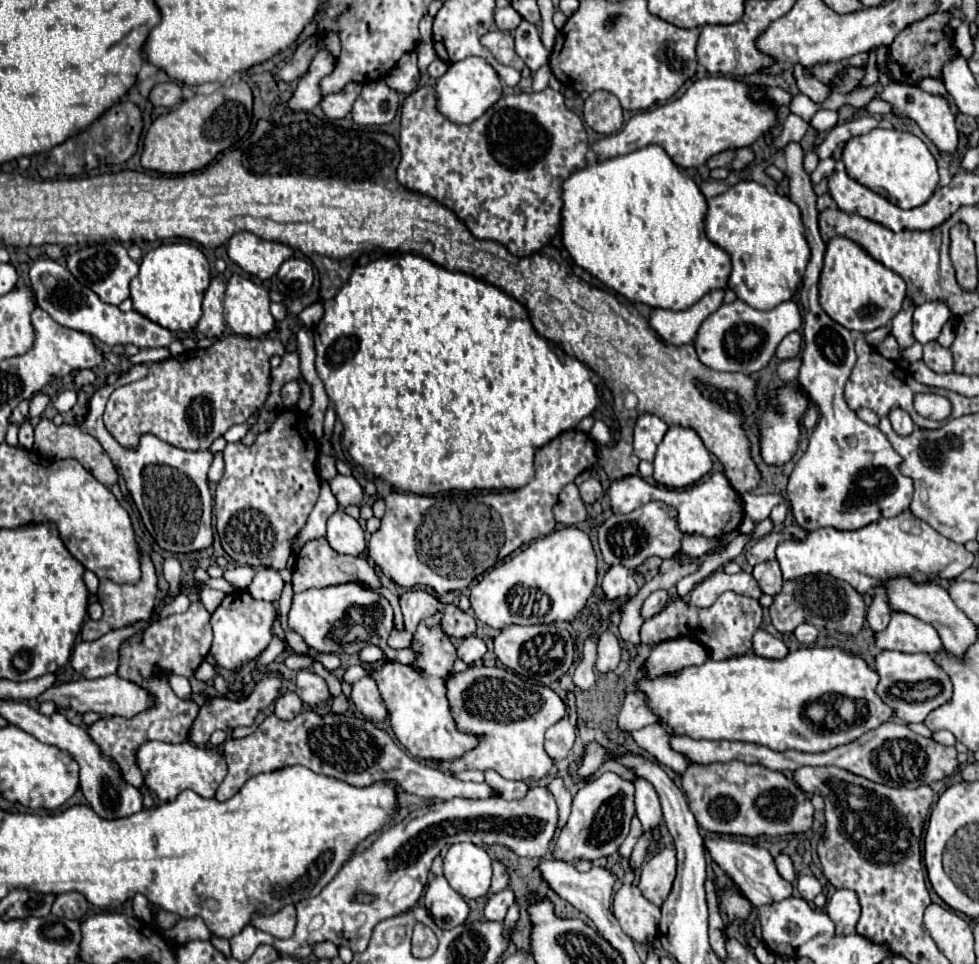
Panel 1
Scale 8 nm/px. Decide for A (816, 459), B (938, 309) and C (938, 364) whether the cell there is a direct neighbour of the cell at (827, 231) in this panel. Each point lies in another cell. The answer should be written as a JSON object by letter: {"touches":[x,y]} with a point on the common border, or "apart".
{"A":{"touches":[819,229]},"B":{"touches":[928,301]},"C":"apart"}

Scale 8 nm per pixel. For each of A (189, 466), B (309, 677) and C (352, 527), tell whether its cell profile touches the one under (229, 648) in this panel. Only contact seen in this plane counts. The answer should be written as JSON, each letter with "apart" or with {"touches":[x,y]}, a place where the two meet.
{"A":"apart","B":"apart","C":"apart"}

